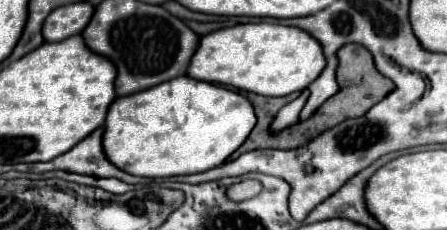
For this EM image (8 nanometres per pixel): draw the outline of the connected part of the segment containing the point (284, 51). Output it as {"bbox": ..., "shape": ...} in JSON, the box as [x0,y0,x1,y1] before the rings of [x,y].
{"bbox":[187,24,327,96],"shape":[[[239,24],[201,38],[197,54],[191,58],[187,76],[197,80],[235,86],[261,96],[287,96],[305,90],[327,66],[323,46],[305,30],[283,24]]]}

